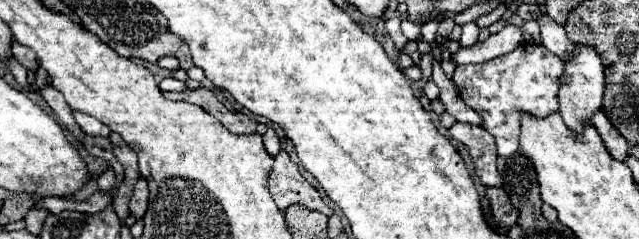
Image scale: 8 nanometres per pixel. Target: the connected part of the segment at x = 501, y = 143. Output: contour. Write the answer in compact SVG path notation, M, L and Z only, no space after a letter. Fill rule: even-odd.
M520 44L510 54L482 62L456 66L454 84L462 100L484 118L484 128L494 136L498 156L510 156L520 148L520 116L530 114L546 118L560 110L558 88L564 74L564 62L550 54L542 44Z

